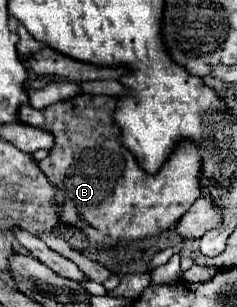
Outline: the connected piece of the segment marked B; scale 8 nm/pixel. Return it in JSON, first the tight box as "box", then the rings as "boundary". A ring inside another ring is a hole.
{"box":[20,93,202,247],"boundary":[[[78,93],[76,97],[58,101],[54,105],[48,105],[46,109],[32,109],[30,105],[20,107],[22,123],[50,131],[56,139],[56,145],[50,149],[48,159],[40,161],[40,169],[58,187],[56,201],[62,203],[60,221],[66,225],[78,225],[78,227],[86,229],[90,241],[96,241],[100,247],[110,247],[118,241],[128,243],[134,239],[156,235],[162,229],[172,227],[190,209],[190,205],[200,197],[202,157],[198,153],[196,143],[190,139],[182,139],[174,147],[170,157],[162,163],[158,173],[146,173],[140,167],[138,159],[120,141],[122,133],[112,117],[114,109],[116,109],[116,101],[118,101],[118,97]]]}

